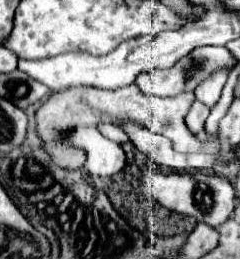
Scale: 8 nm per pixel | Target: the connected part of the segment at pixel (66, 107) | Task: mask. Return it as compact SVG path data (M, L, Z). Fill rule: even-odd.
M132 83L128 87L122 87L122 89L114 89L114 91L104 91L104 89L94 89L94 87L70 87L70 89L64 89L64 91L58 91L56 95L52 95L38 109L36 123L38 123L38 133L44 139L44 149L52 155L54 163L58 163L64 169L82 169L82 165L84 165L82 151L68 149L62 143L60 137L62 137L62 133L66 129L72 129L76 125L92 125L92 127L96 127L100 121L114 123L116 119L130 119L130 121L142 123L150 131L168 137L176 151L182 151L182 153L210 151L212 155L216 155L218 151L222 151L222 143L218 143L218 141L202 141L186 127L184 119L186 119L186 115L190 111L192 103L194 103L194 95L192 93L180 93L176 97L152 97L152 95L148 97L148 95L142 93L142 89L136 83Z

